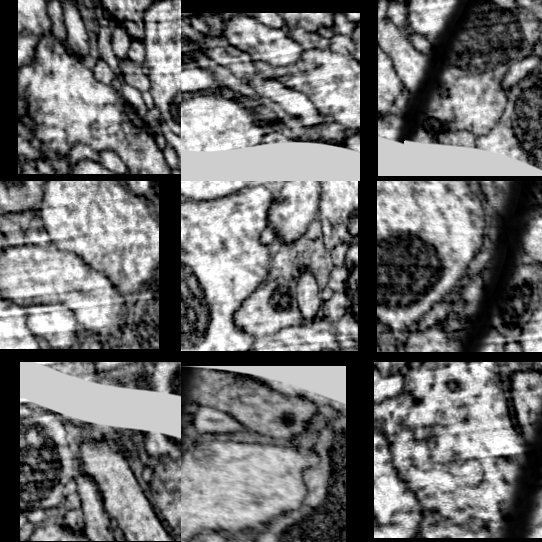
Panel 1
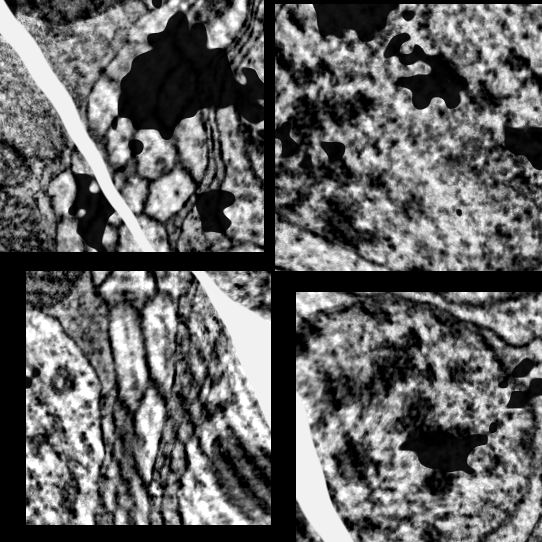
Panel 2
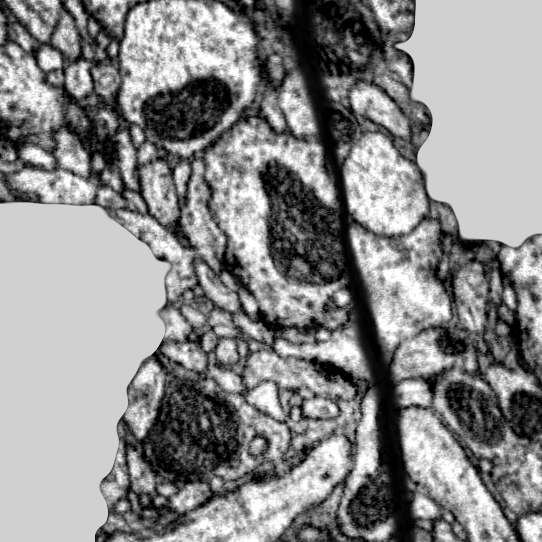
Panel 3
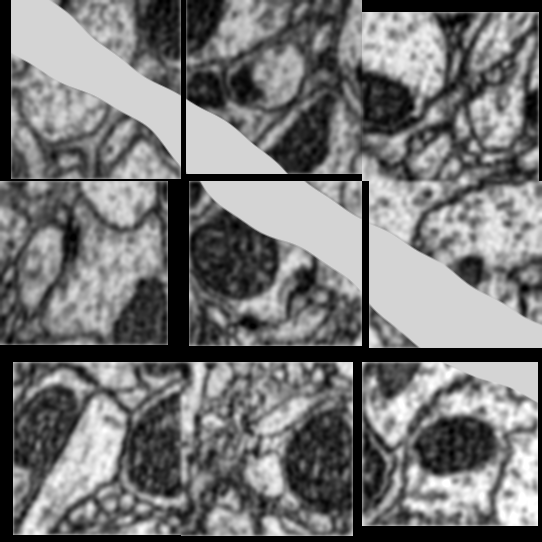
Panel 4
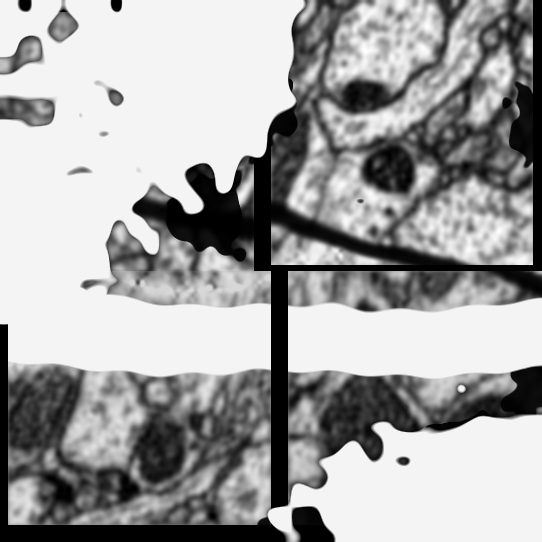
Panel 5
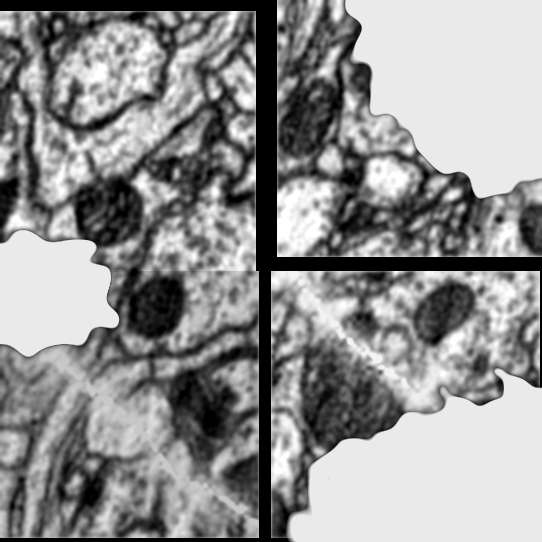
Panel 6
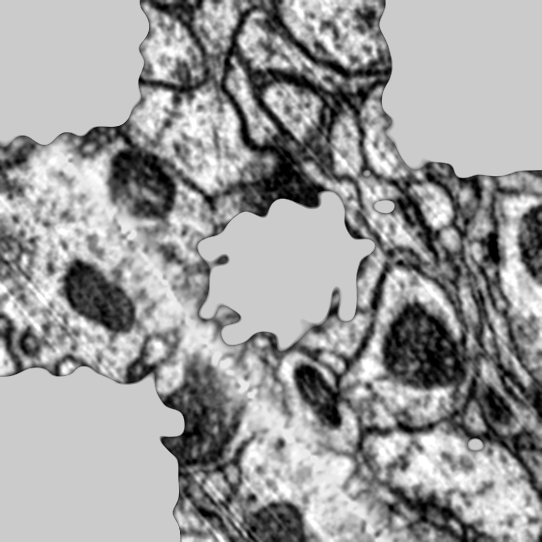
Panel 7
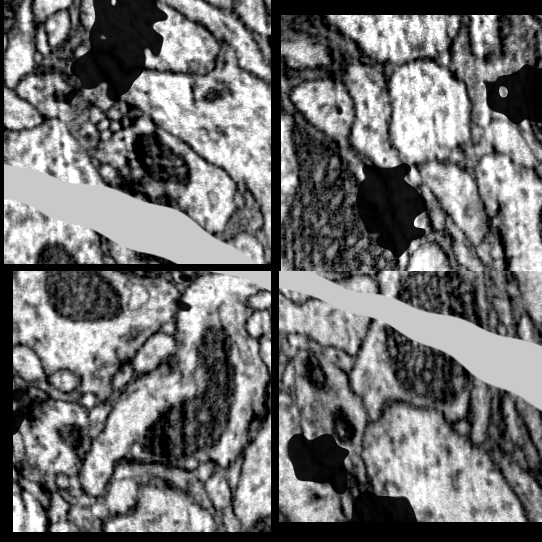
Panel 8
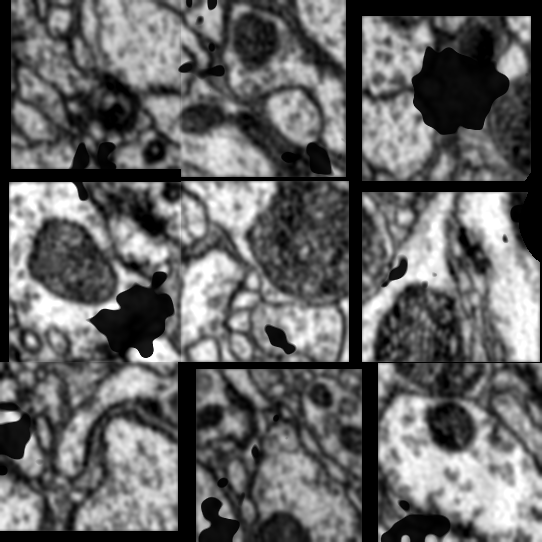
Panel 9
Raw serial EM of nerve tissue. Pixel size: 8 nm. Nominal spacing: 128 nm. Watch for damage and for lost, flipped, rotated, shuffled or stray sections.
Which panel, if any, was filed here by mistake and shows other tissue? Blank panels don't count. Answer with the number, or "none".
2

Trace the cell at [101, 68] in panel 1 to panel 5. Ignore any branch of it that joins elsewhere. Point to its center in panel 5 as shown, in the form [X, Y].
[491, 36]

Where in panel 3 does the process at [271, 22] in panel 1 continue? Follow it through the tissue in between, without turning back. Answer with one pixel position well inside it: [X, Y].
[69, 152]

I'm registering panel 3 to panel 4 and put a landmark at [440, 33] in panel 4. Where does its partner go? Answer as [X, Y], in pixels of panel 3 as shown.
[123, 35]

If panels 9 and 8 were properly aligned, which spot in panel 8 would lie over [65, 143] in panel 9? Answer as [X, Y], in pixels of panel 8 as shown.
[63, 133]

